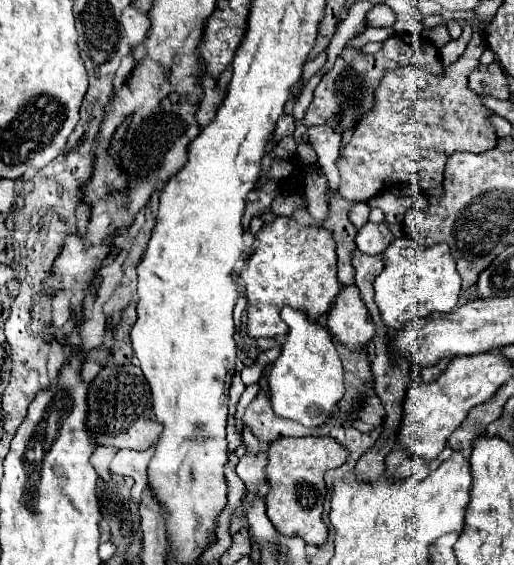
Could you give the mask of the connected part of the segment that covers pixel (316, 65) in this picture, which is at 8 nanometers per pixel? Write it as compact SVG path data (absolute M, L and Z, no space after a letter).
M323 51L315 59L305 63L301 77L301 82L303 83L303 86L305 86L309 82L310 78L320 70L326 60L327 54L326 51Z

